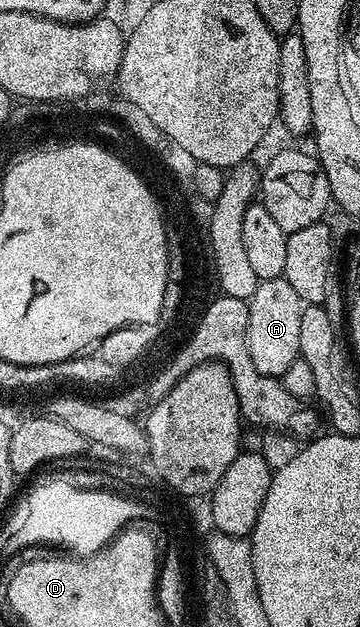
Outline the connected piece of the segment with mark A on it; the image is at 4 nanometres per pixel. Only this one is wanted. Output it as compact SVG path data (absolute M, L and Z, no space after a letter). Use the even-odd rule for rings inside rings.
M285 277L258 282L255 292L247 300L249 319L246 328L246 346L251 364L263 372L263 376L281 378L287 368L301 357L299 348L299 327L303 321L305 306L299 292L287 284Z

